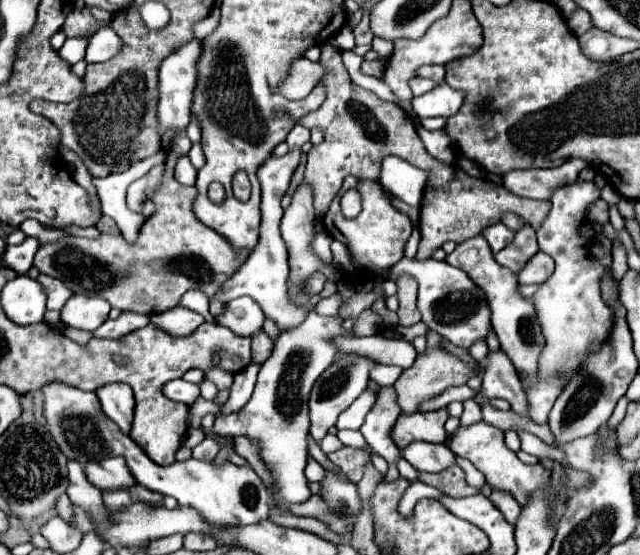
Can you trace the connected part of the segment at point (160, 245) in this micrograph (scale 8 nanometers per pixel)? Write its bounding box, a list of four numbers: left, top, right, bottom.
[34,131,248,315]

